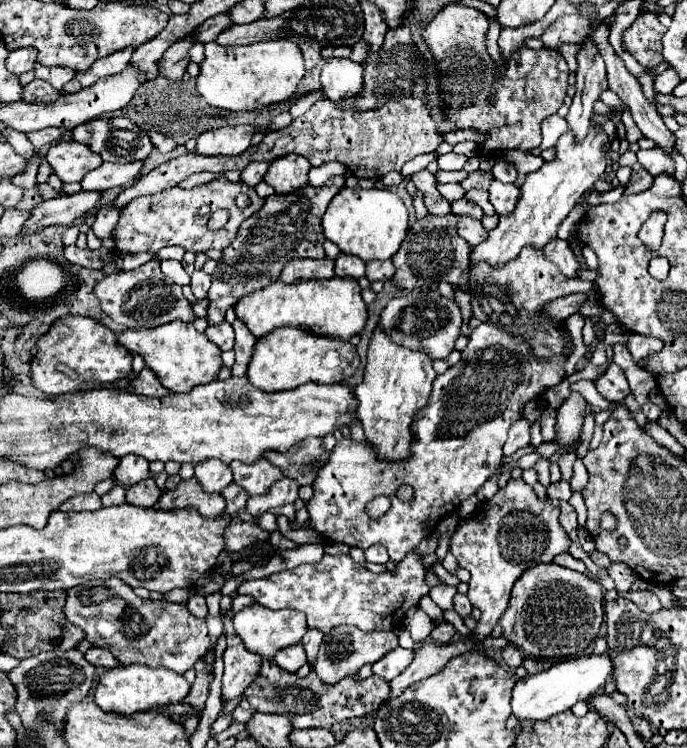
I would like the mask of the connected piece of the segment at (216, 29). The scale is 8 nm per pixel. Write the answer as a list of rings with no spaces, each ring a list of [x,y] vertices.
[[[225,12],[225,14],[217,14],[217,16],[205,20],[197,30],[193,30],[191,38],[197,38],[197,42],[201,42],[201,44],[213,42],[213,40],[219,36],[219,32],[223,32],[223,30],[229,28],[231,24],[233,24],[233,22],[229,20],[229,14],[227,14],[227,12]]]

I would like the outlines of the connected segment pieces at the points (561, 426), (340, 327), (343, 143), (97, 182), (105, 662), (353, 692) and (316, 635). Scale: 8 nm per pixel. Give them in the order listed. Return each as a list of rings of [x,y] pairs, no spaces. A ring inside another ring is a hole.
[[[571,392],[569,398],[561,404],[557,412],[557,422],[555,422],[557,444],[569,446],[579,440],[587,406],[589,406],[587,400],[579,392]]]
[[[335,276],[335,278],[329,278],[329,280],[305,280],[305,282],[293,282],[293,284],[273,282],[273,284],[265,286],[265,290],[257,290],[257,292],[241,298],[235,306],[235,314],[237,314],[237,320],[241,320],[251,330],[251,334],[255,338],[261,338],[267,332],[271,332],[275,328],[281,328],[281,326],[295,326],[295,328],[311,330],[315,334],[349,340],[353,334],[359,334],[361,328],[365,326],[367,306],[361,300],[361,286],[359,286],[357,280]]]
[[[407,28],[389,30],[385,34],[383,48],[365,60],[365,90],[351,100],[333,104],[319,98],[303,116],[293,120],[287,128],[277,132],[267,132],[261,144],[251,146],[245,154],[237,158],[205,158],[199,154],[185,154],[169,160],[149,174],[141,176],[133,186],[125,188],[113,202],[113,206],[123,208],[137,196],[149,196],[177,186],[181,180],[193,174],[209,172],[224,174],[226,171],[242,171],[249,162],[265,160],[273,162],[285,154],[301,154],[311,166],[321,166],[325,162],[337,160],[347,166],[355,178],[379,180],[391,170],[401,170],[405,162],[419,154],[435,152],[443,142],[441,134],[435,130],[435,122],[429,118],[425,106],[425,78],[431,72],[431,56],[425,48],[413,48],[411,34]]]
[[[103,162],[99,168],[85,174],[85,178],[81,180],[81,188],[83,190],[107,190],[113,186],[127,186],[139,176],[141,166],[143,162],[133,162],[133,164]]]
[[[91,648],[85,658],[93,664],[93,666],[103,666],[103,668],[117,668],[121,666],[121,662],[107,650],[107,648]]]
[[[265,660],[253,686],[249,686],[243,696],[255,712],[287,714],[295,728],[331,728],[335,722],[375,712],[387,700],[389,684],[379,676],[357,680],[353,674],[343,678],[335,686],[325,686],[313,670],[309,676],[299,678],[297,674],[281,670],[273,660]]]
[[[307,630],[307,634],[303,636],[301,644],[303,644],[303,648],[305,648],[305,654],[307,654],[309,664],[313,664],[313,662],[315,662],[315,658],[317,658],[317,650],[319,650],[321,640],[323,640],[323,634],[321,634],[319,630]]]

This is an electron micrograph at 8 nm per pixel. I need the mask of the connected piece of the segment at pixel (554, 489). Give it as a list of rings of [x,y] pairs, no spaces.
[[[561,480],[561,482],[555,482],[547,488],[547,496],[549,498],[557,498],[557,500],[569,500],[571,498],[571,488],[569,488],[569,482]]]

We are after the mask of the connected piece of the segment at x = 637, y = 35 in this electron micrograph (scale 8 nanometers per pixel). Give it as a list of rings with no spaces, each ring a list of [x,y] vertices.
[[[641,12],[637,20],[623,32],[623,48],[629,52],[643,68],[653,68],[663,62],[661,38],[665,26],[657,20],[655,12]]]

